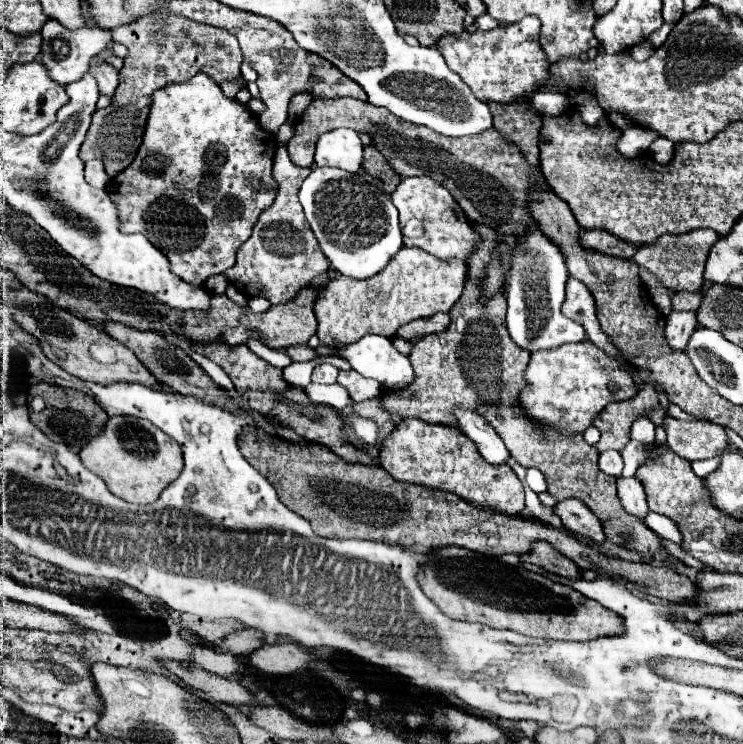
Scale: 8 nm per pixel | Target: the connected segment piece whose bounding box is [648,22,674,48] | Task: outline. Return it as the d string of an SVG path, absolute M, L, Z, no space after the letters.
M664 22L656 32L652 32L650 34L650 38L648 38L648 42L652 42L652 46L654 48L658 48L658 46L662 46L664 44L664 40L668 38L668 34L670 34L670 30L674 28L674 24L670 24L670 22Z

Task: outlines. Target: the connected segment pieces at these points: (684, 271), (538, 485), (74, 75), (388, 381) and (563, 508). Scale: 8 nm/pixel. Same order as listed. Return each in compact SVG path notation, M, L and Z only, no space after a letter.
M708 228L706 230L692 230L688 234L678 234L678 236L676 234L664 234L654 244L640 246L632 260L638 266L654 272L664 282L664 286L672 292L680 292L680 290L698 292L698 290L702 290L702 272L704 272L708 252L710 252L712 244L718 242L718 238L720 236Z
M528 468L528 474L526 474L526 484L536 492L544 492L546 490L546 480L544 480L544 474L536 468Z
M48 20L42 26L42 38L42 62L48 68L50 78L58 84L72 84L88 72L92 56L96 56L96 52L100 52L110 42L110 32L100 28L78 28L78 32L74 32L58 24L58 20Z
M368 334L354 344L340 346L338 356L348 360L356 372L378 380L388 390L406 388L414 380L410 360L392 346L390 338L378 334Z
M566 498L566 500L558 502L554 506L554 514L558 514L562 518L562 524L576 534L580 534L596 544L602 544L606 540L598 516L594 516L586 508L586 504L582 504L578 498Z

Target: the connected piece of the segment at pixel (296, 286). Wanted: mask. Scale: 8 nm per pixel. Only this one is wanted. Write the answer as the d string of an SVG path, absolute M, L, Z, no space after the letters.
M284 146L276 150L272 168L272 176L278 182L276 200L260 214L258 222L254 224L252 236L238 250L236 264L226 270L226 278L230 280L230 284L234 284L244 296L264 296L272 304L290 302L296 292L310 284L310 280L318 272L326 272L330 268L298 202L300 184L308 174L308 168L300 168L290 162Z

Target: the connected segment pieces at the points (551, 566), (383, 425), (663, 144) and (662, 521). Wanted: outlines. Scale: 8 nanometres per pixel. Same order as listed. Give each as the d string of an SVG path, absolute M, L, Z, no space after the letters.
M536 540L530 548L530 552L526 554L520 554L520 562L530 562L530 564L536 564L552 574L558 574L558 576L566 576L566 578L580 578L578 574L578 566L568 560L566 556L558 554L556 548L552 548L548 542L540 542Z
M370 398L364 402L354 402L352 410L366 420L374 420L378 424L378 440L376 440L376 448L380 448L382 440L386 440L386 436L390 436L396 428L396 424L392 422L390 412L386 412L386 408L382 408L382 398Z
M656 138L656 140L650 144L648 152L652 154L652 158L654 158L658 164L668 164L668 160L670 160L672 154L674 154L674 142L670 142L670 140L666 140L666 138Z
M648 512L648 514L644 516L644 524L646 524L652 532L656 532L658 536L664 536L664 538L674 540L676 544L680 544L680 532L678 532L676 524L674 524L670 518L666 518L666 516L662 516L662 514Z

